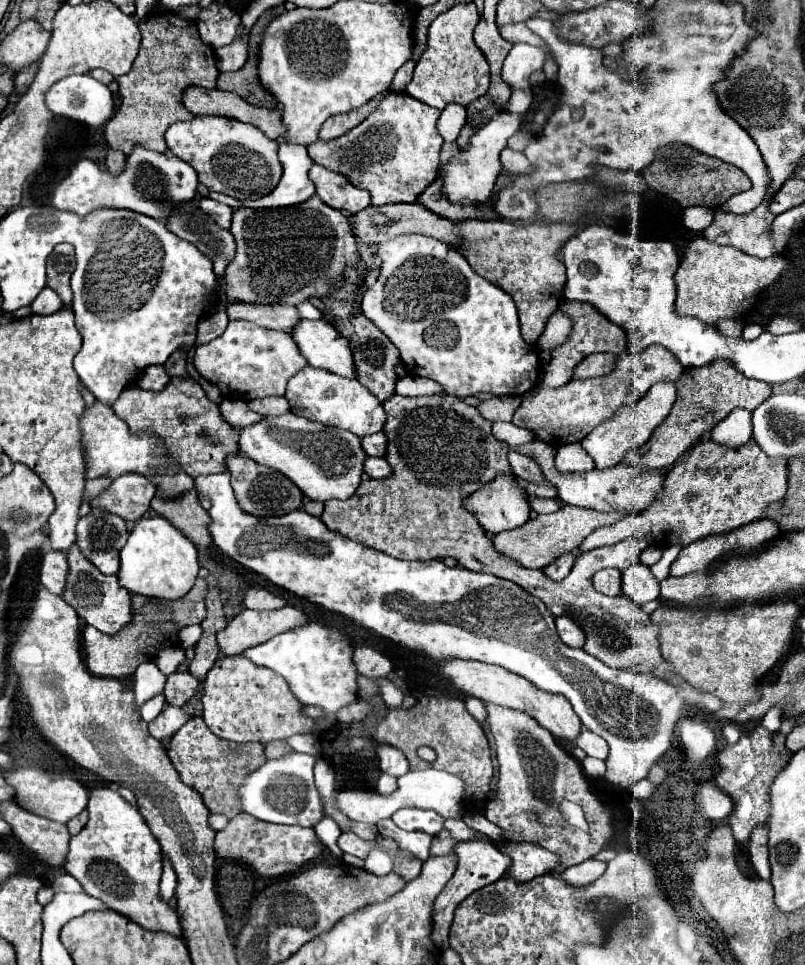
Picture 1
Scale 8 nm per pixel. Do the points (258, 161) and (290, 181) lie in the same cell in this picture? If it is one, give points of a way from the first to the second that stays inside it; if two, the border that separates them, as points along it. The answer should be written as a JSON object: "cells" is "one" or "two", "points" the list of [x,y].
{"cells":"two","points":[[213,191],[242,201],[257,199],[271,193],[276,188],[276,185],[279,185],[283,175],[283,167],[278,157],[278,145]]}

